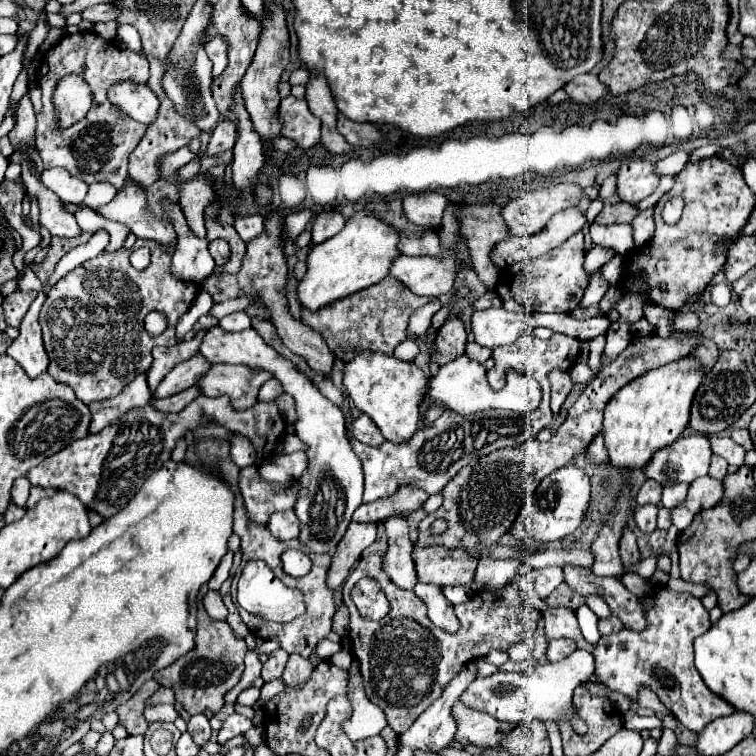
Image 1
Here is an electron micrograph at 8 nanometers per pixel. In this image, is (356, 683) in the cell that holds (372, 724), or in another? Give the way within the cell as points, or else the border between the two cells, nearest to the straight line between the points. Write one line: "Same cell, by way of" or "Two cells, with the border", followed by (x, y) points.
Same cell, by way of (361, 704)

